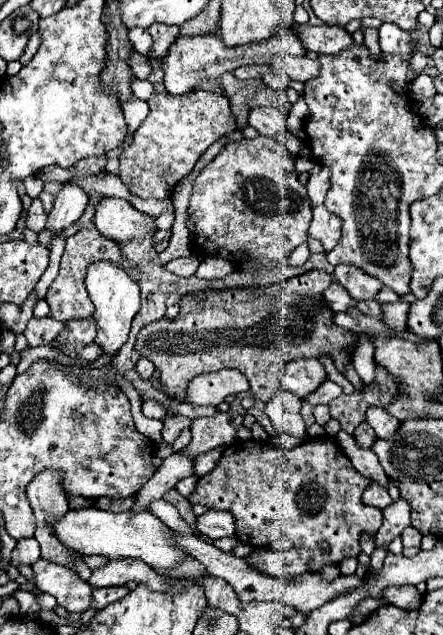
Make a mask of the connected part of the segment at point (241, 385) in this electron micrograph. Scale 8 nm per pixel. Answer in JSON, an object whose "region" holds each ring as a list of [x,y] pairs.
{"region":[[[219,370],[197,376],[187,388],[187,398],[191,404],[217,406],[229,394],[239,394],[247,390],[249,382],[245,376],[241,376],[239,370]]]}

